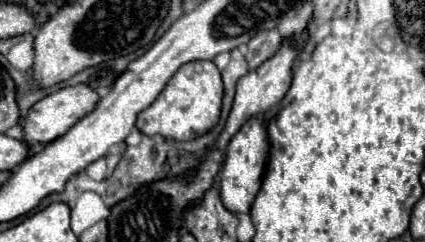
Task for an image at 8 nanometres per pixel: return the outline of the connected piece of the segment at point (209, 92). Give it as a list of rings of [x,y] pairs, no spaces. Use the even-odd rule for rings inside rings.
[[[209,60],[187,62],[173,74],[173,78],[167,82],[157,100],[137,116],[137,128],[147,136],[161,134],[167,140],[177,142],[199,138],[219,122],[223,94],[225,86],[221,80],[221,72],[213,62]]]

